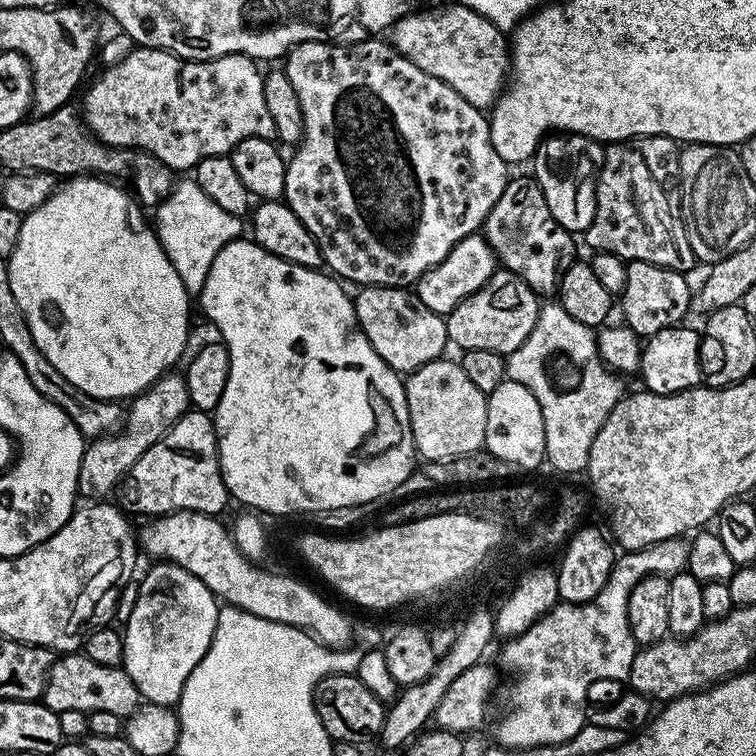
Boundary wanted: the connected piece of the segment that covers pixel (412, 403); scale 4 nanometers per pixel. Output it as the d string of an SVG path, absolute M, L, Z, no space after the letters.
M441 358L426 362L418 370L407 373L404 380L406 406L410 414L412 441L421 461L453 460L462 454L484 448L488 398L478 390L466 370L455 360Z

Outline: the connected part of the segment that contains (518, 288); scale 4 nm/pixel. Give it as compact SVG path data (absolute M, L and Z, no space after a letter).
M497 270L492 277L474 294L470 294L454 310L448 313L448 339L460 350L494 350L499 356L507 357L534 330L534 322L538 322L538 314L542 307L541 301L518 274L507 270Z

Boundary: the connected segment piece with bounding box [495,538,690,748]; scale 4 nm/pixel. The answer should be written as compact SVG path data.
M684 538L654 542L642 550L624 552L612 566L612 573L597 594L596 599L585 604L565 604L558 602L544 616L539 616L522 634L505 639L500 652L499 667L508 672L516 672L516 682L508 694L508 705L496 724L495 743L501 748L541 748L554 746L574 738L586 723L588 691L599 680L627 681L630 666L634 662L638 645L630 634L630 622L626 606L630 590L647 576L666 576L683 572L688 567L689 541Z

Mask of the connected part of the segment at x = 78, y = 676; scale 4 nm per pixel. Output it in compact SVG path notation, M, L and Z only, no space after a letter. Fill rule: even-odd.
M77 650L53 659L42 703L58 713L62 710L82 710L86 713L107 710L127 718L132 711L140 707L142 697L138 686L134 686L130 674L125 672L123 667L102 666L102 662L94 662L94 658Z

